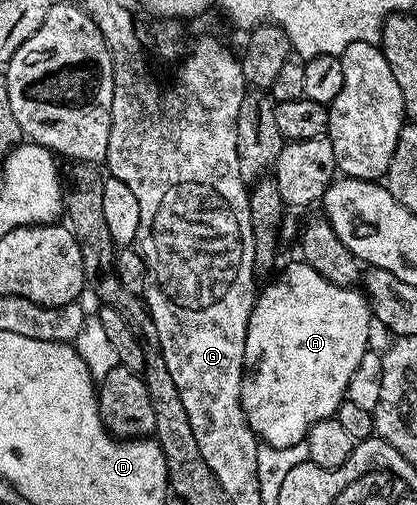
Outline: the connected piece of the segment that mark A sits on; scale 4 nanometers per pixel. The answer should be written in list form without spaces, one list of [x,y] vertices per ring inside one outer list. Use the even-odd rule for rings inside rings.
[[[302,260],[281,270],[276,282],[258,291],[251,310],[251,323],[245,336],[241,408],[260,443],[289,448],[304,441],[313,424],[338,415],[339,405],[347,397],[349,380],[353,380],[361,356],[369,352],[367,341],[371,338],[373,315],[366,297],[358,289],[329,284],[325,276],[317,276]]]

